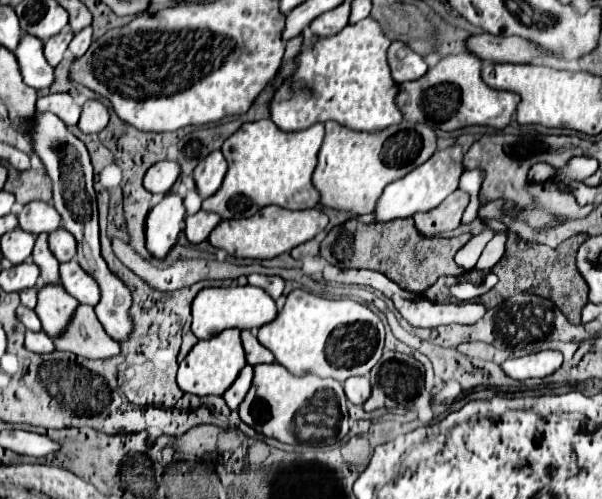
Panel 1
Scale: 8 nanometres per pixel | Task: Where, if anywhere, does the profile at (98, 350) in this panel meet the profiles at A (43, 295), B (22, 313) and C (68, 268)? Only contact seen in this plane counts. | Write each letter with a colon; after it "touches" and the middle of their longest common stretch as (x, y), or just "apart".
A: touches (67, 322)
B: apart
C: touches (87, 304)

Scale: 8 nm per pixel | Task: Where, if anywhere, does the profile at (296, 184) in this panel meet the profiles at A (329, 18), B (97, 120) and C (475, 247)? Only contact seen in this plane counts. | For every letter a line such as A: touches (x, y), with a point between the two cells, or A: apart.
A: apart
B: apart
C: apart

